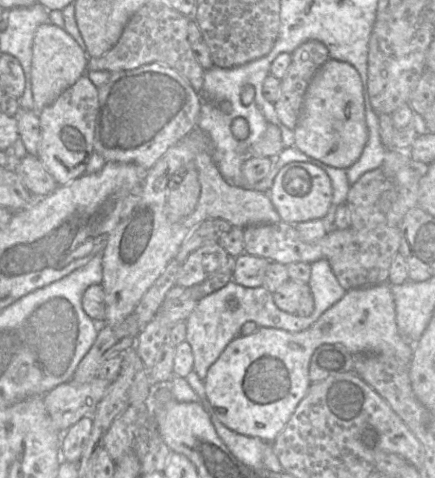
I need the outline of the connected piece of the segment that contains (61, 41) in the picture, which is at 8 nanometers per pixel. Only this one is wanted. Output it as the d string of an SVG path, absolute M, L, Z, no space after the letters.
M51 23L41 24L34 35L32 47L31 89L35 112L52 104L66 89L87 72L89 57L65 31Z

